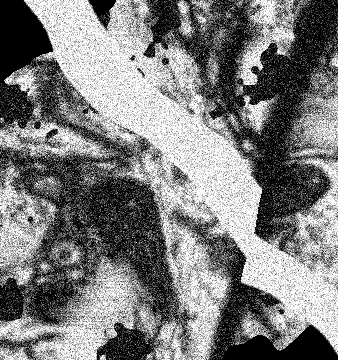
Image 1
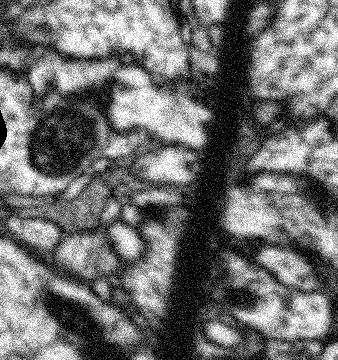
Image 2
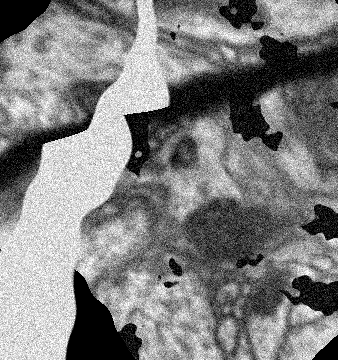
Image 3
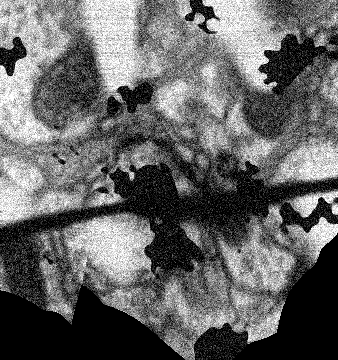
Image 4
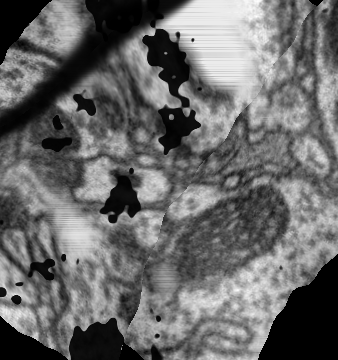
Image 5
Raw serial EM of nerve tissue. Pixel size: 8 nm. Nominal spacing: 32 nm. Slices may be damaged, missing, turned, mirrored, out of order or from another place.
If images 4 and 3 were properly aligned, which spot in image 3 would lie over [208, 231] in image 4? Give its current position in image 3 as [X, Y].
[14, 130]

